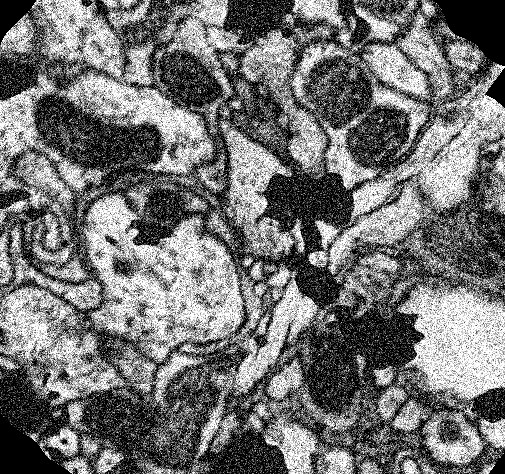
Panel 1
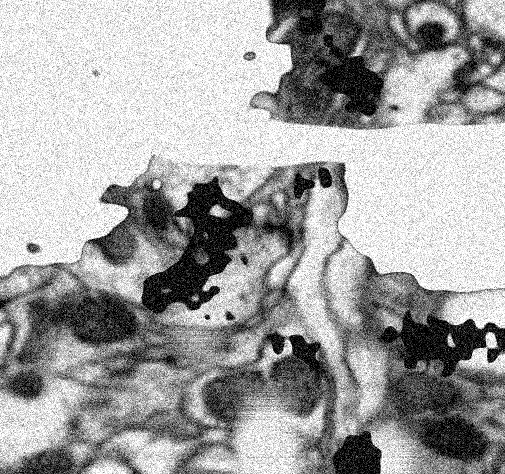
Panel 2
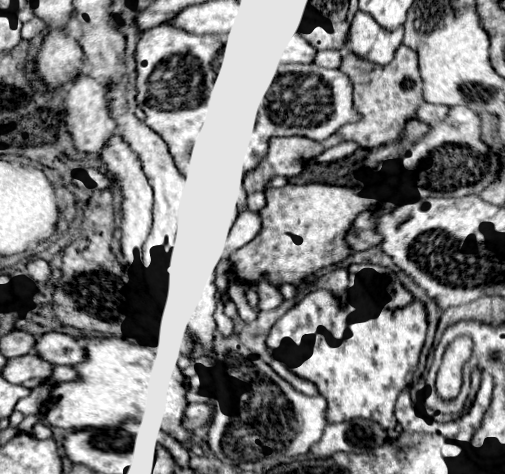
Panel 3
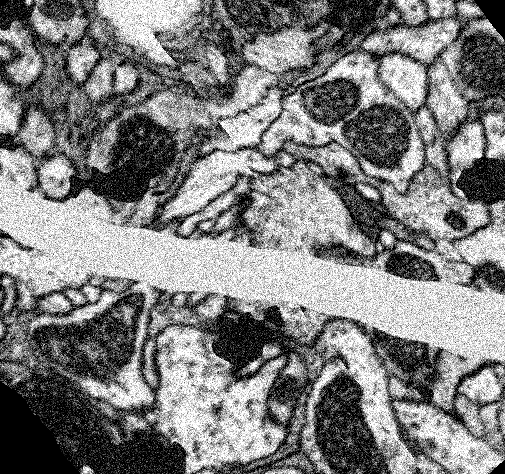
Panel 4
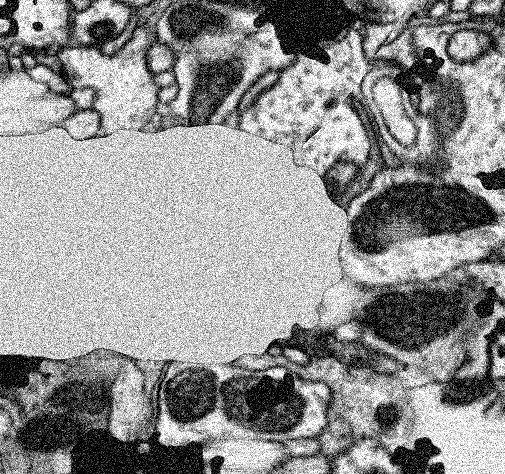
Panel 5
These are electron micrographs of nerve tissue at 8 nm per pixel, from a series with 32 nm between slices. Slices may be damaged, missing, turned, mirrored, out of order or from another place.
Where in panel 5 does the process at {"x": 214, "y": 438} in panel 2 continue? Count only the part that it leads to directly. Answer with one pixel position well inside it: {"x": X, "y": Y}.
{"x": 311, "y": 446}

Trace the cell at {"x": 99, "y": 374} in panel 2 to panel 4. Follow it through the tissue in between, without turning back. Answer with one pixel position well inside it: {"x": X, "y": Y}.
{"x": 449, "y": 252}

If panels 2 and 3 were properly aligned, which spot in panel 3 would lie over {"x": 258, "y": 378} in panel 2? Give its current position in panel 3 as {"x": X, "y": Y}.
{"x": 272, "y": 115}

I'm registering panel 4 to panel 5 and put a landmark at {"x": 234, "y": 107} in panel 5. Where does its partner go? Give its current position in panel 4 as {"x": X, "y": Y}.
{"x": 148, "y": 335}

